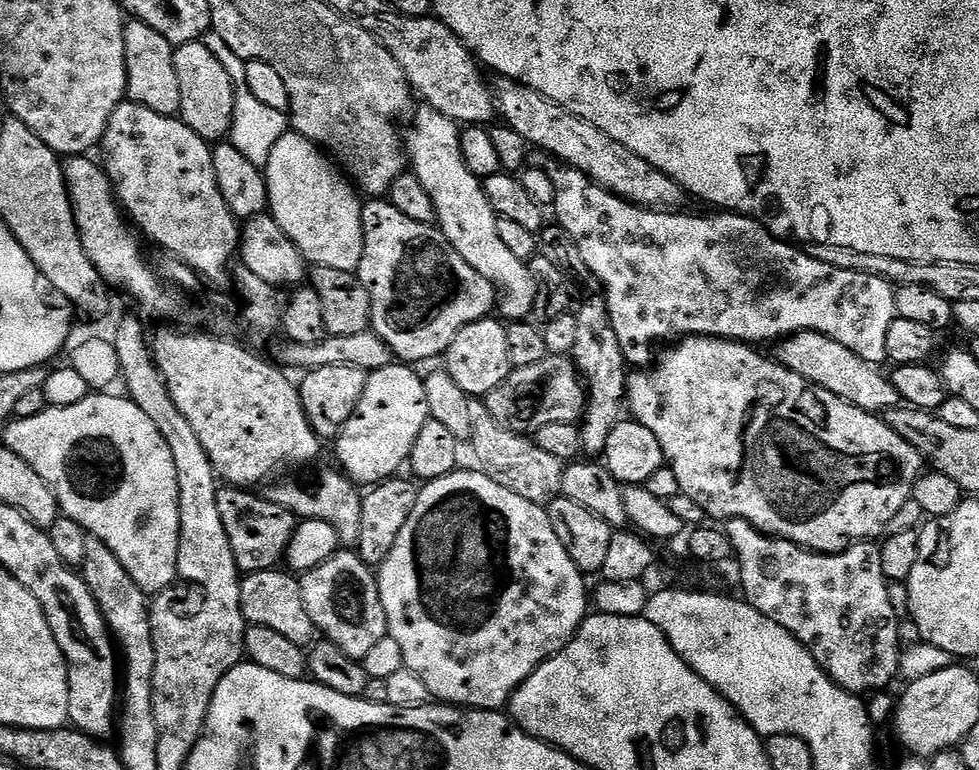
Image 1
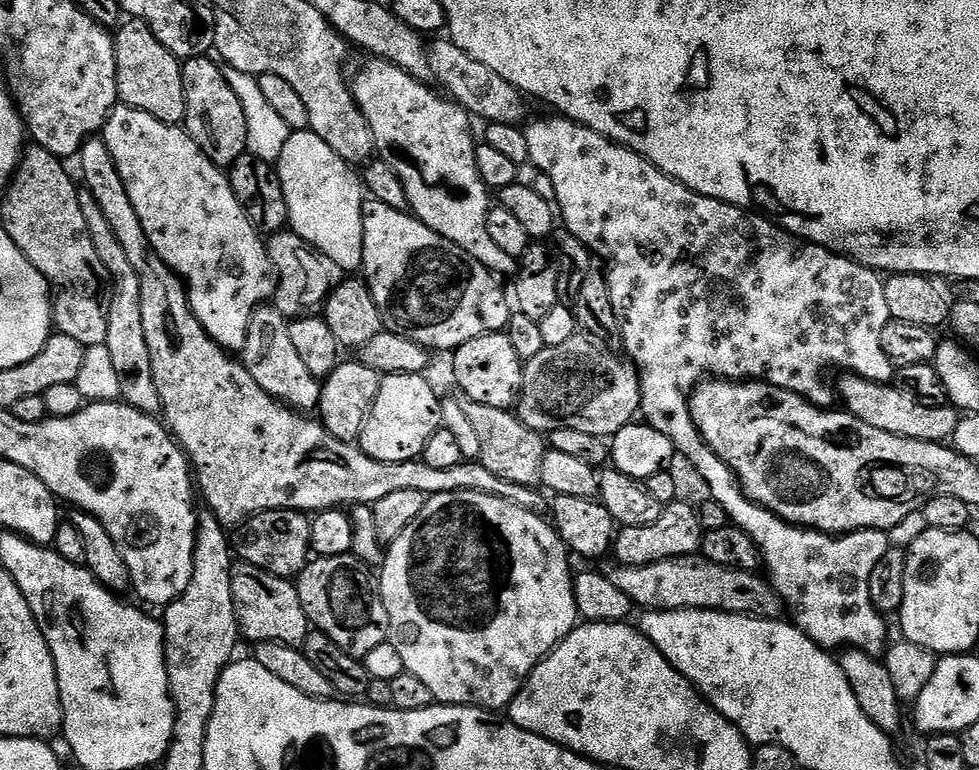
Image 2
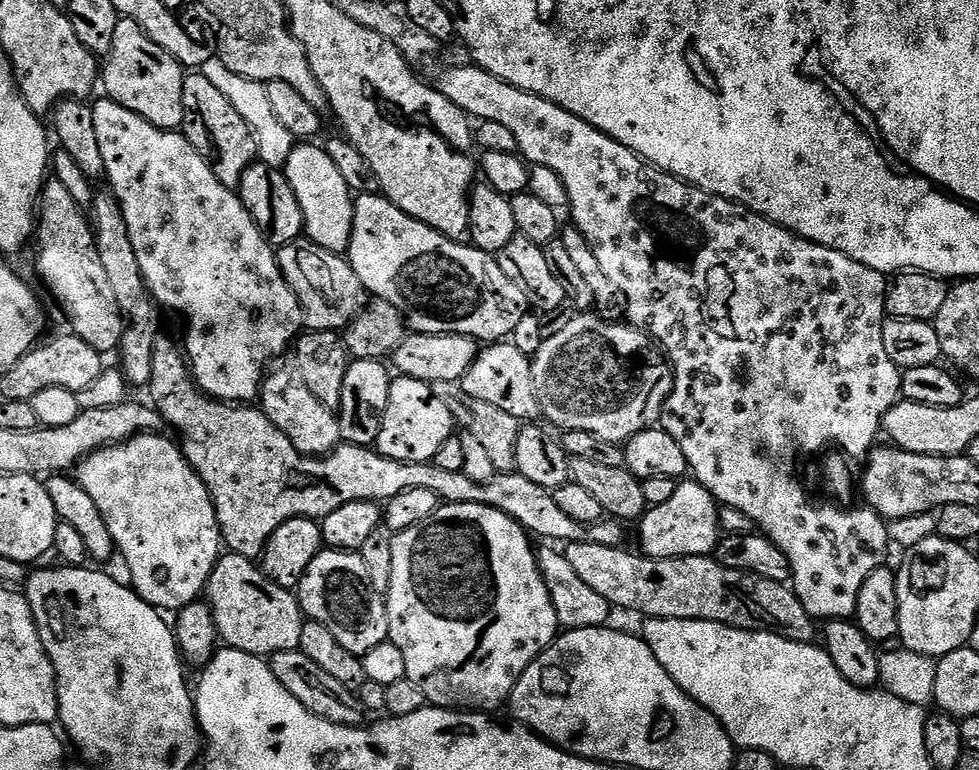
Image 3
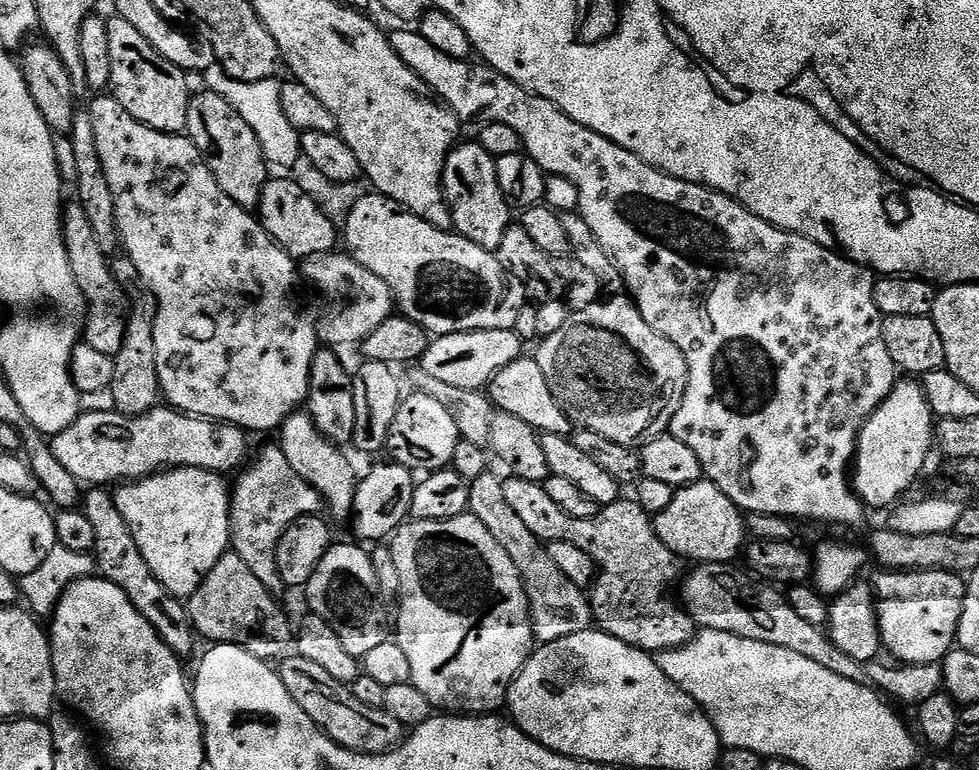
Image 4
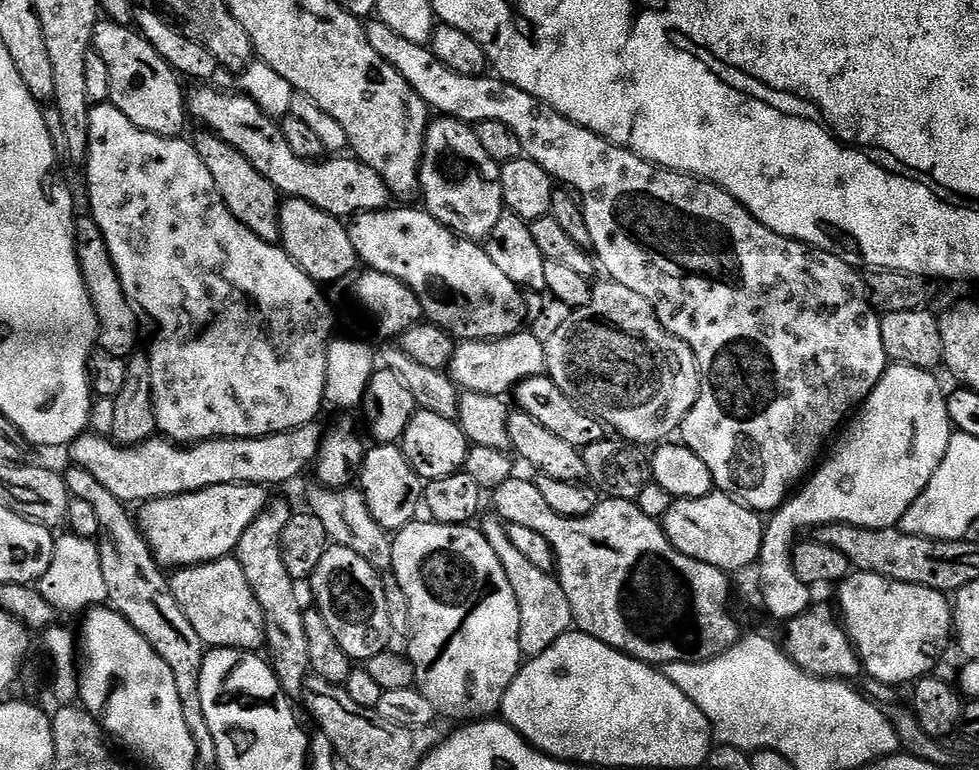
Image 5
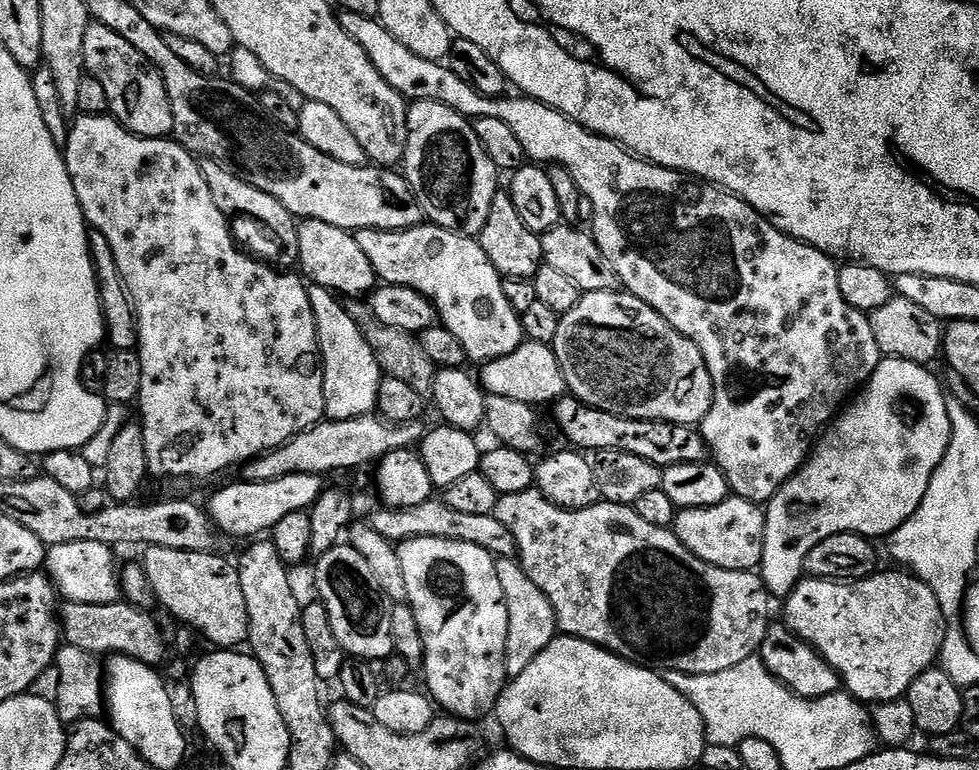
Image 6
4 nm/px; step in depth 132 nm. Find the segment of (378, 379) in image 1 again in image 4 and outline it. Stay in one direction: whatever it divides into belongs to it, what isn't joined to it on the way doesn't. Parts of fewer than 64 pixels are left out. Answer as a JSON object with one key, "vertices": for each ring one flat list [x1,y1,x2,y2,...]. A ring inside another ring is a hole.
{"vertices":[[413,391,412,396,405,395,400,402,400,409,388,431,387,455,404,468,411,468,413,473,427,474,447,469,456,456,456,447,462,444,462,437,450,410,426,394]]}

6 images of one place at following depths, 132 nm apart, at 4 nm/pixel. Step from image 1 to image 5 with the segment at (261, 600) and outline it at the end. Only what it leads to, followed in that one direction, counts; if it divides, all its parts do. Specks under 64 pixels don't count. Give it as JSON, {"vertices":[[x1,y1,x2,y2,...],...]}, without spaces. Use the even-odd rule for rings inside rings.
{"vertices":[[225,558,212,560,208,564,191,564,188,568,177,568,171,573,170,583,174,598,178,598,178,606,182,606,182,614,190,618,190,626,194,626,198,638,202,638,209,649,238,648,245,652,256,652,265,647,268,627,264,624,262,606,258,606,258,598,254,590,250,590,250,582,246,582,246,574,237,560]]}

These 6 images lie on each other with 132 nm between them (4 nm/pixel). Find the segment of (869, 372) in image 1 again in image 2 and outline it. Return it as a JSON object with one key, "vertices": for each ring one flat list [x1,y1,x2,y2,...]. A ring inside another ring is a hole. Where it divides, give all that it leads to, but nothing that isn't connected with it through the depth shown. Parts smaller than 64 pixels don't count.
{"vertices":[[851,374,841,377,838,396,842,404,844,400,843,407,850,414,854,414,854,418,866,422,866,426,874,426,874,430,886,430,886,434,898,434,898,438,914,438,935,444,951,441,961,417,961,413,951,404,926,406,923,402,918,402,918,398,906,394,906,390,892,384,879,384]]}

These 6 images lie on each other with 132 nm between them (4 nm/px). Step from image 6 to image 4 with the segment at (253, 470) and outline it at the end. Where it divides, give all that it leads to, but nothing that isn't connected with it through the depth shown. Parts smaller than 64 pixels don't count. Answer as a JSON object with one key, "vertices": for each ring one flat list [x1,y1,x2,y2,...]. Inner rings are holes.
{"vertices":[[157,406,141,416,124,416,117,411,106,414,81,412,66,430,51,437,50,443,54,458,58,458,58,462,62,462,62,466,66,466,66,470,70,470,81,485,116,486,121,482,145,480,147,476,154,476,169,468,201,468,207,472,235,473,249,463,248,439,249,433,237,424,213,423,203,420,201,416,177,412,171,406]]}

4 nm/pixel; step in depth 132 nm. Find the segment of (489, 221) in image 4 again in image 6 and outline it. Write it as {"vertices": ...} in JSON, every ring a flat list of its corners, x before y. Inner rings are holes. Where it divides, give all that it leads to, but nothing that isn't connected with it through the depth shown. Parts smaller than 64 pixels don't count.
{"vertices":[[417,100,409,103,408,141,402,161,402,175,408,182,411,195,431,223,451,232,459,232,462,236,479,237,498,191,498,170,494,162,490,162,490,154,482,150,482,142,478,142,478,134,474,134,469,117,459,116,450,110,450,106,442,106,438,102]]}

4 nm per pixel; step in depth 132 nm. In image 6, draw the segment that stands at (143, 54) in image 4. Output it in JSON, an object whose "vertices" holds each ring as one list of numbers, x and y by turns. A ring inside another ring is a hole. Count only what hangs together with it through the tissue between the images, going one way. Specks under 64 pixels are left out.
{"vertices":[[92,22,86,30,86,43,82,45,82,50,85,73,102,82,106,90,108,112,126,131,151,140,162,140,172,136,174,110,166,94,164,79,158,69,137,48,130,46,130,42,122,38,122,34,114,34,110,26]]}

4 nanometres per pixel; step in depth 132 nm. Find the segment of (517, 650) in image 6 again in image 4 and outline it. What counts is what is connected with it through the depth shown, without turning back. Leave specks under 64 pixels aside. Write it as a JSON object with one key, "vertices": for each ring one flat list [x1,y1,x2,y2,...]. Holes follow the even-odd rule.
{"vertices":[[485,470,471,481,470,502,471,515,477,516,494,538,510,554,516,569,524,580,528,592,528,604,532,609,532,624,535,637,540,644,549,644,558,638,570,634,589,631,594,624,594,613,585,589,580,588,548,557,548,549,535,534,528,529,526,522,518,518,513,501,504,493,504,484,491,470]]}

